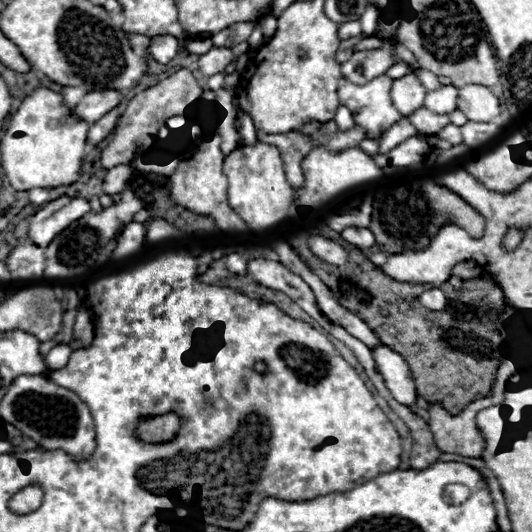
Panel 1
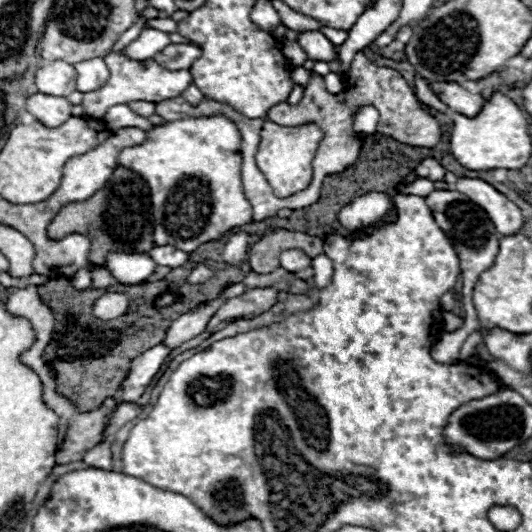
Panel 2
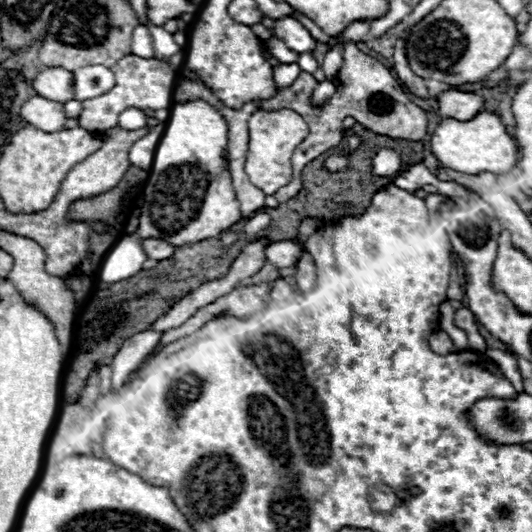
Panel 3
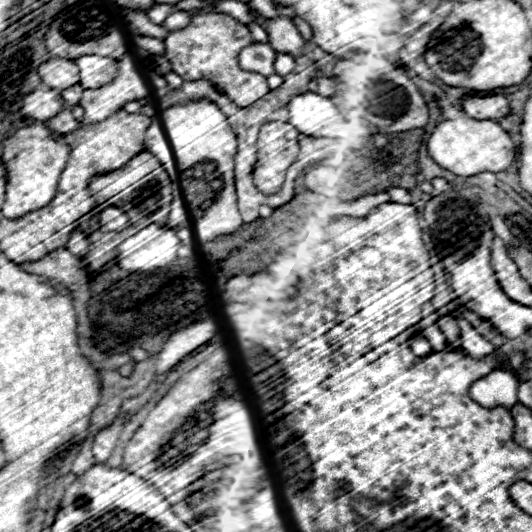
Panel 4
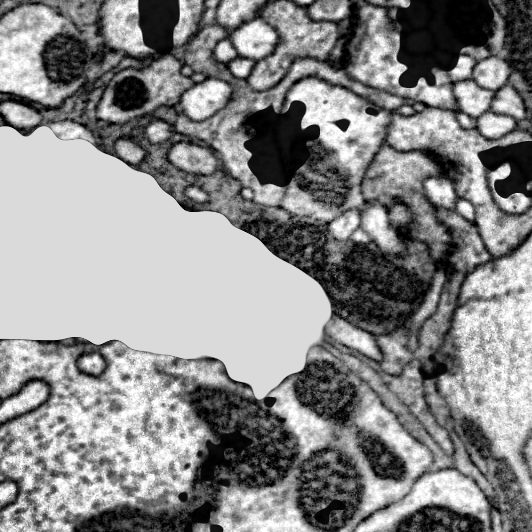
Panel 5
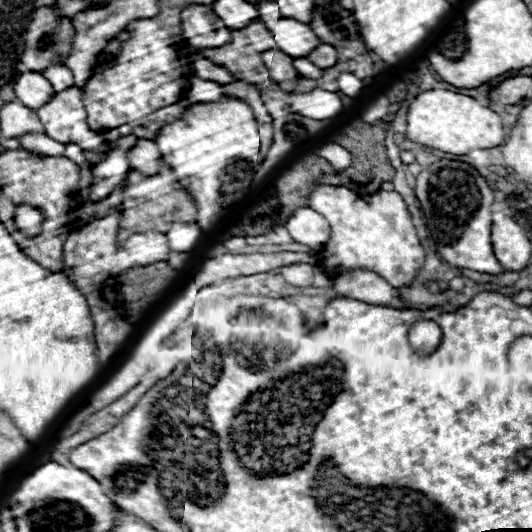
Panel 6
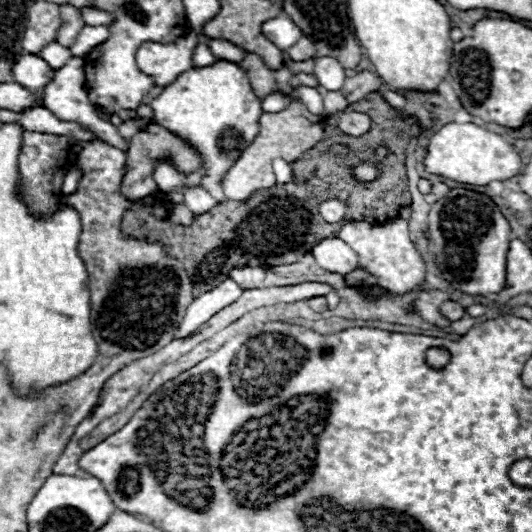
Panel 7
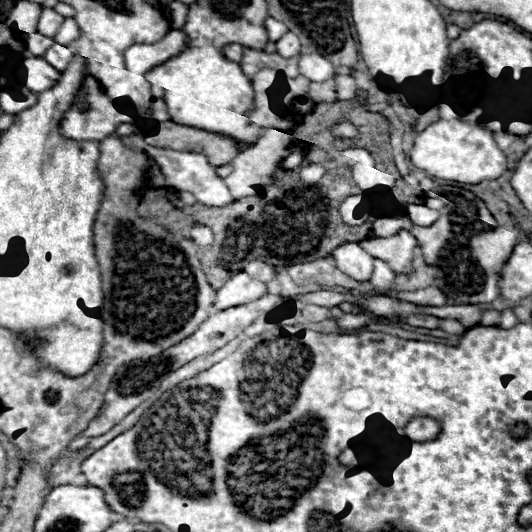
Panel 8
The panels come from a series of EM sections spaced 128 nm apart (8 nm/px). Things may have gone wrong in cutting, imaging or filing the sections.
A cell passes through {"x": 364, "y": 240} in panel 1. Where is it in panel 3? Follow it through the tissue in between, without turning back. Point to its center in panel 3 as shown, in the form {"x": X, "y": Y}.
{"x": 156, "y": 248}

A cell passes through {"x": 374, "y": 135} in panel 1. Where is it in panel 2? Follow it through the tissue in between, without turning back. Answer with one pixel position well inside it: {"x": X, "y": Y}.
{"x": 130, "y": 80}

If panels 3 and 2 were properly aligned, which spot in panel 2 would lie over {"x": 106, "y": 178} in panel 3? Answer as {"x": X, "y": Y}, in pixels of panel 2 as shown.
{"x": 101, "y": 171}

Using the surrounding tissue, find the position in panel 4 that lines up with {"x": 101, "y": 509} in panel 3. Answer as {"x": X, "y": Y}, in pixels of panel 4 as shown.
{"x": 124, "y": 518}

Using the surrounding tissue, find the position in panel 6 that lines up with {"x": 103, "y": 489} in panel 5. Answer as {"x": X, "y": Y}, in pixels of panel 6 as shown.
{"x": 430, "y": 471}

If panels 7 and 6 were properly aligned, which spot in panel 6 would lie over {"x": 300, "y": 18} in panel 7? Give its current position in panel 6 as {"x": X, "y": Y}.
{"x": 316, "y": 23}

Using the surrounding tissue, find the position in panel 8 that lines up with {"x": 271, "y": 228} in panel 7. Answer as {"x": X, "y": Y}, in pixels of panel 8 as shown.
{"x": 282, "y": 233}

